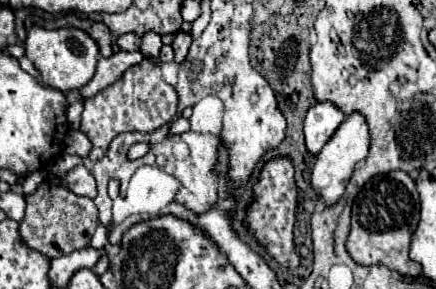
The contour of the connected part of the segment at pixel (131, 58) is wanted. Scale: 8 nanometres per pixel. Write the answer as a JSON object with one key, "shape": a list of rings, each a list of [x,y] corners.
{"shape":[[[115,52],[115,54],[109,56],[109,58],[101,58],[99,64],[97,64],[97,72],[95,72],[93,80],[91,80],[87,86],[83,86],[83,88],[79,90],[79,94],[81,94],[83,98],[95,96],[95,94],[101,92],[103,88],[107,88],[107,86],[111,86],[115,80],[119,80],[119,76],[121,76],[127,68],[139,64],[141,60],[143,60],[143,54],[141,54],[141,52]]]}

